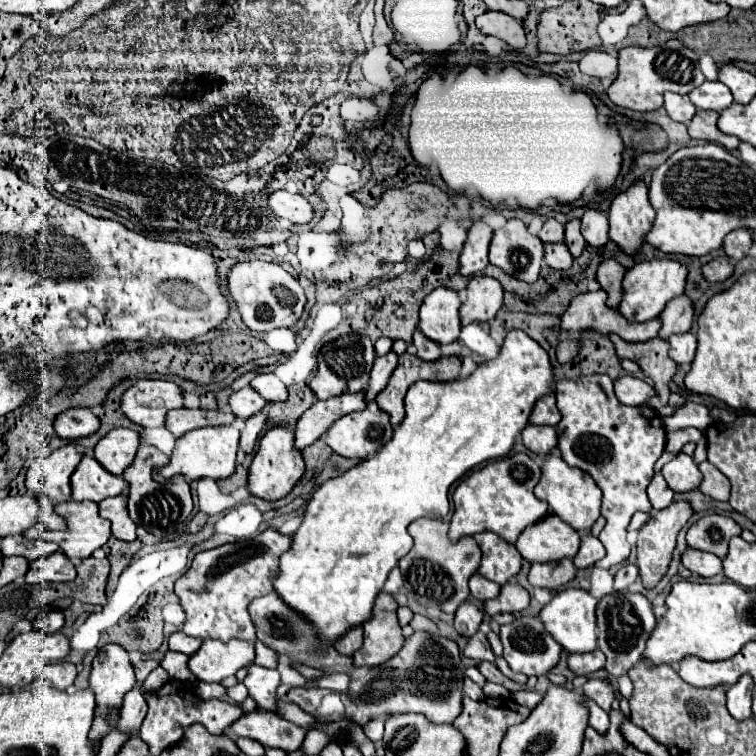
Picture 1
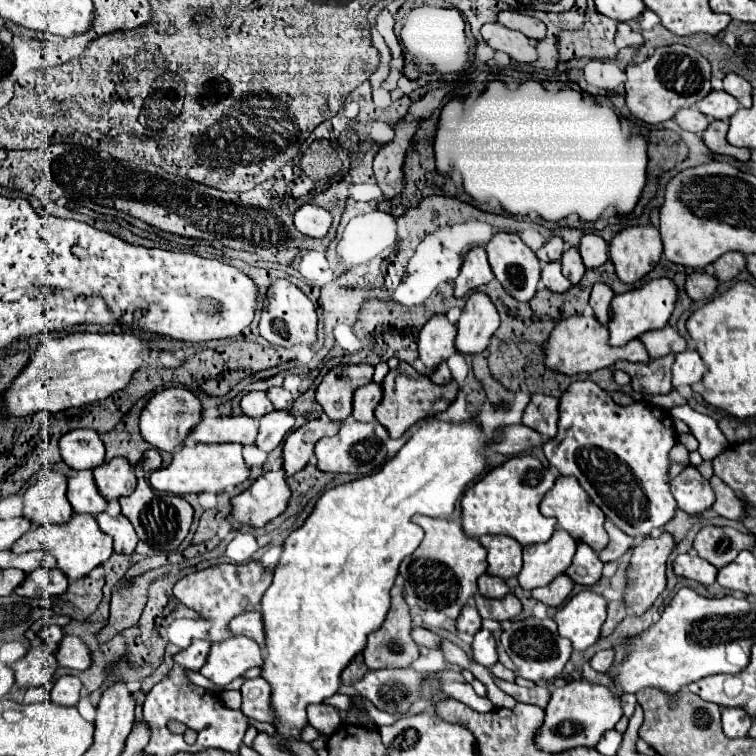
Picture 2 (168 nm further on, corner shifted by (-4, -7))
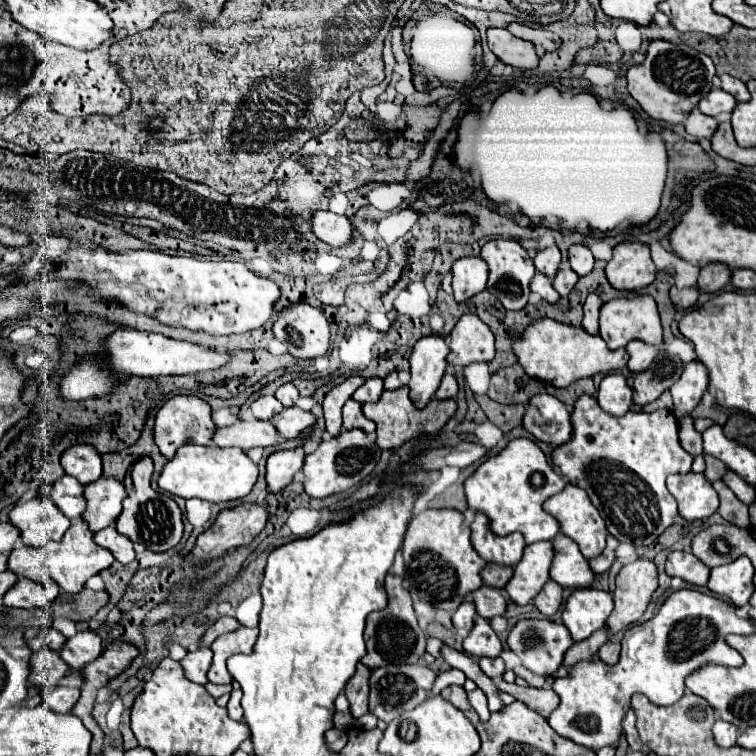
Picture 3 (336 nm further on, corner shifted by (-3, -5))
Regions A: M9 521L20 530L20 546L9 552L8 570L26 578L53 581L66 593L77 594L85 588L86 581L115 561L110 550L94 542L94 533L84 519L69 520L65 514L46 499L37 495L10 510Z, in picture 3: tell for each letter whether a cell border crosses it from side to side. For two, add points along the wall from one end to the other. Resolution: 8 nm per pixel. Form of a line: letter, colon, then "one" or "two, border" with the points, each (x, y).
A: two, border (71, 521), (61, 537), (56, 540), (47, 541), (40, 546), (21, 544)

